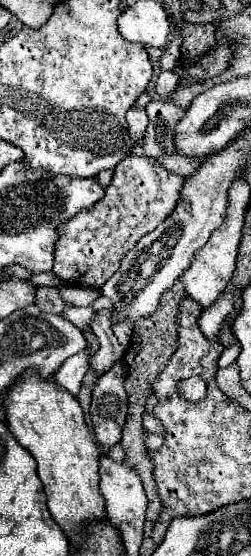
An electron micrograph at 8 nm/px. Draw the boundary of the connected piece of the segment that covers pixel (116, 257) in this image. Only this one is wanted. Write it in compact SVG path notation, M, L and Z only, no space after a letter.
M131 154L115 168L105 196L91 208L81 210L59 226L55 240L53 274L79 288L101 288L119 268L121 258L131 250L141 236L151 232L165 216L171 214L179 200L179 190L185 178L165 170L153 158Z

